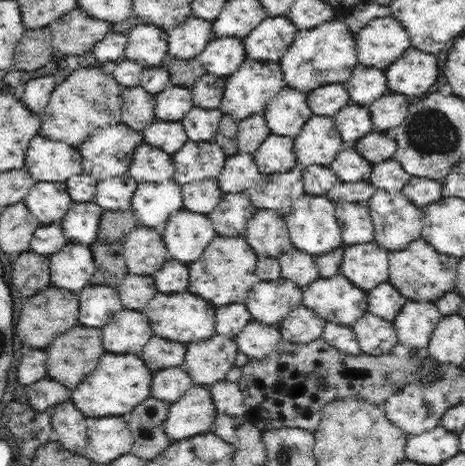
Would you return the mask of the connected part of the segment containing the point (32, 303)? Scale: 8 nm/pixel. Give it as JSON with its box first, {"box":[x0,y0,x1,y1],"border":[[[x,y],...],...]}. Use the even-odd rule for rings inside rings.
{"box":[18,287,79,348],"border":[[[48,287],[24,304],[20,322],[18,322],[18,336],[34,348],[47,347],[58,335],[70,330],[78,324],[79,295],[65,288]]]}

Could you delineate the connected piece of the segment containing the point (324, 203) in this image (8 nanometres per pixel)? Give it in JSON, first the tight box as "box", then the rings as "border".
{"box":[284,193,345,257],"border":[[[305,193],[295,200],[294,204],[291,204],[290,213],[285,214],[284,218],[293,246],[298,250],[303,250],[316,257],[333,251],[340,245],[345,246],[341,235],[342,231],[335,216],[334,203],[327,195],[318,196]]]}

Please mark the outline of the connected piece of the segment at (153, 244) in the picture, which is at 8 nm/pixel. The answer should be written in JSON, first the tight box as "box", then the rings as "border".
{"box":[123,224,167,275],"border":[[[137,224],[123,242],[125,263],[130,273],[153,275],[167,261],[161,229]]]}

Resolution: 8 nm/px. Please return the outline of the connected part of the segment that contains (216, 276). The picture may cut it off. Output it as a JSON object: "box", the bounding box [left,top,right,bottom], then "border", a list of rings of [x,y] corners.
{"box":[188,234,261,307],"border":[[[217,234],[204,249],[204,254],[190,264],[188,290],[210,300],[215,307],[233,302],[244,303],[252,287],[261,281],[256,272],[257,257],[256,251],[250,248],[242,235],[224,238]]]}

